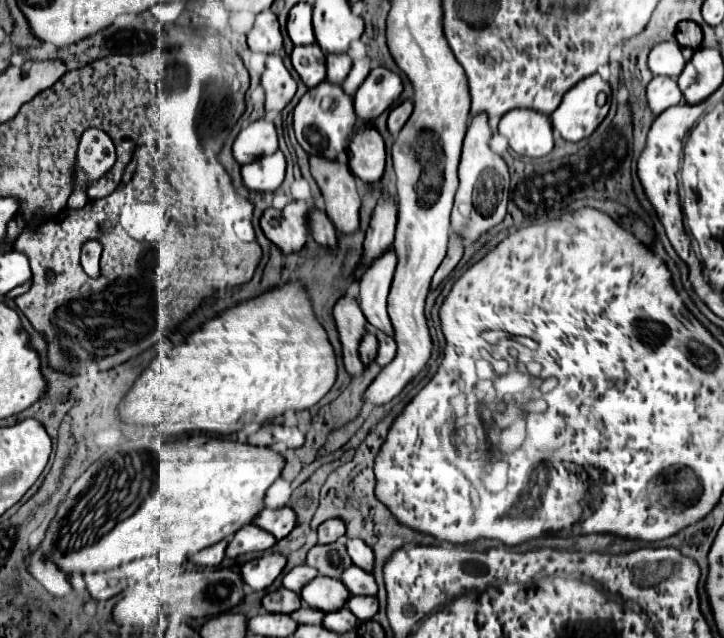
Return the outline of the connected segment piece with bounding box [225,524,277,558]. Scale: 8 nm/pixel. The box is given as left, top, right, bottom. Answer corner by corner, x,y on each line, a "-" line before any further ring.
247,524
229,542
225,554
227,554
227,558
237,558
241,554
251,554
251,552
269,552
275,542
277,540
271,534
267,534
265,530
261,530
253,524

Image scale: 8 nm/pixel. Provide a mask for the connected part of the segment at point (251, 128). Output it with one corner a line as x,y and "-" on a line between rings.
255,120
239,132
233,142
233,156
239,164
249,164
261,156
273,154
277,150
277,130
273,122

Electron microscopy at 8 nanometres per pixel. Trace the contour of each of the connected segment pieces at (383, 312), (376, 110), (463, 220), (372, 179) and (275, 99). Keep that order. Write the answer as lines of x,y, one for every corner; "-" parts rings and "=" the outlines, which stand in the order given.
387,250
381,258
373,262
373,266
365,270
365,274
359,280
359,286
361,286
359,306
367,322
389,336
393,336
393,326
387,316
387,294
393,280
395,264
397,264
397,258
393,250
=
373,68
355,94
355,112
361,122
373,122
383,114
403,92
399,74
387,68
=
475,116
469,120
467,136
463,142
463,154
459,164
459,188
455,194
455,206
451,214
451,228
461,240
477,242
487,230
501,224
505,218
505,208
509,200
509,172
503,158
487,146
491,138
491,128
487,116
=
363,126
349,144
349,168
367,186
377,184
385,170
385,144
375,128
=
271,54
265,64
265,72
261,76
261,86
265,90
267,102
265,110
269,114
279,114
295,96
297,82
289,74
289,70
283,64
283,58
279,54

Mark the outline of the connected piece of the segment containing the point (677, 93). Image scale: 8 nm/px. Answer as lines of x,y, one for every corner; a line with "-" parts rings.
655,76
647,86
647,104
653,116
659,116
663,110
681,102
681,90
677,82
669,76

